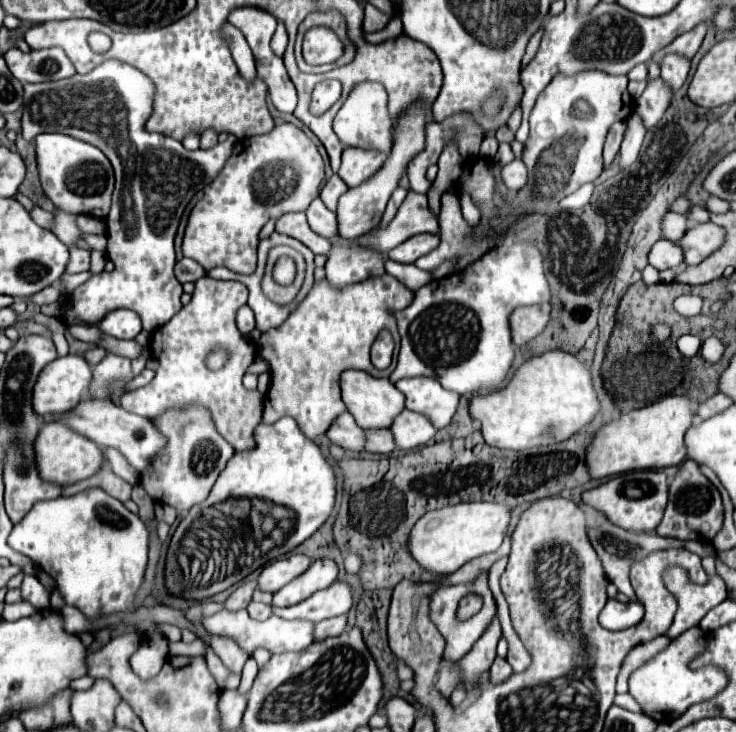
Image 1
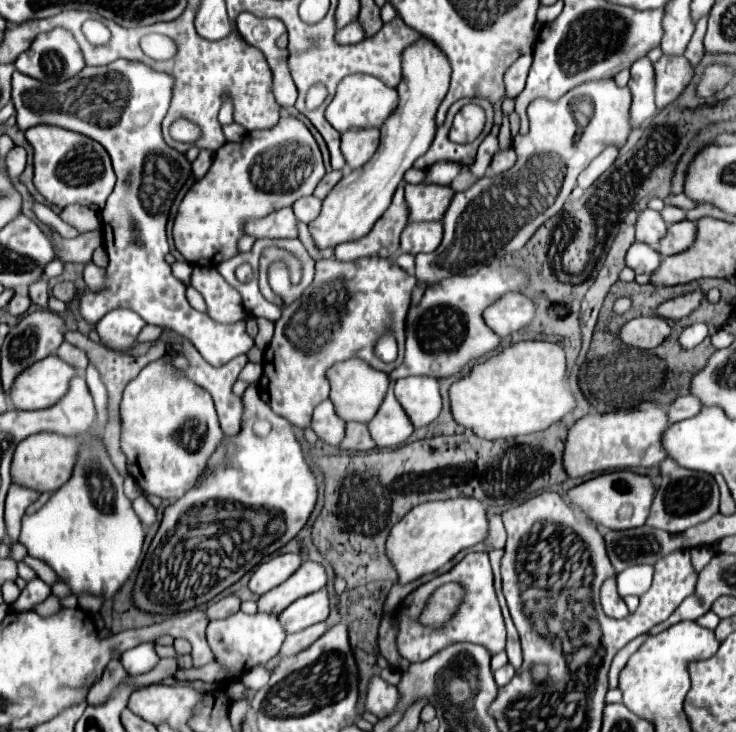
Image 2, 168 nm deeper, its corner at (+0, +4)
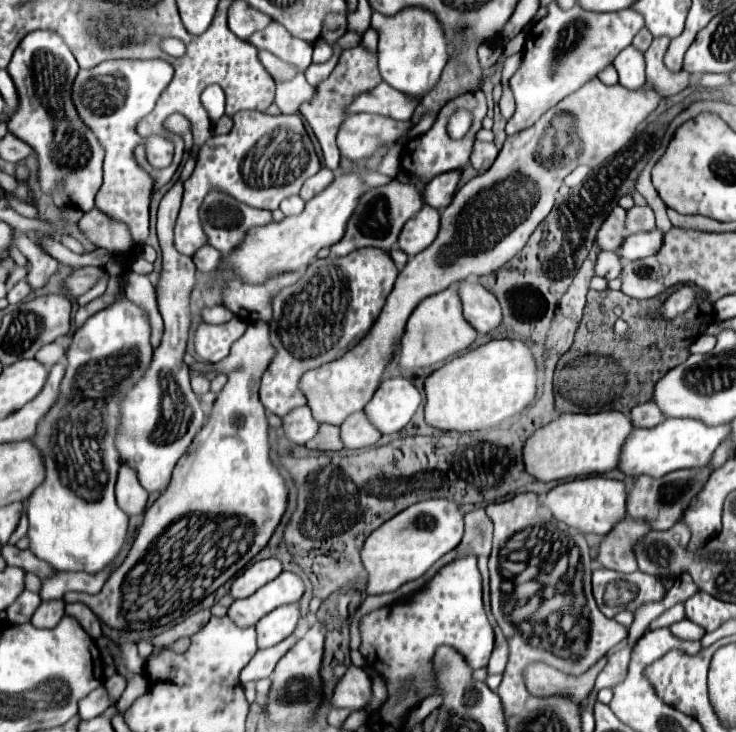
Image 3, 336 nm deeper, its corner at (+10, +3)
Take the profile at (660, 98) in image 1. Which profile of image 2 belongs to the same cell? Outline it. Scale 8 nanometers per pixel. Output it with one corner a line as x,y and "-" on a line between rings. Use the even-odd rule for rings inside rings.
664,56
654,62
656,70
656,106
662,110
674,102
694,78
694,68
684,56

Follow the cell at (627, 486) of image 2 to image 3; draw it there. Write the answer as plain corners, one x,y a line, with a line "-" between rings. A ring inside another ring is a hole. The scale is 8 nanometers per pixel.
586,477
586,479
574,479
556,485
552,491
546,493
542,503
552,511
552,515
558,521
578,529
580,533
608,535
622,519
628,517
626,495
628,495
626,485
622,481
608,477

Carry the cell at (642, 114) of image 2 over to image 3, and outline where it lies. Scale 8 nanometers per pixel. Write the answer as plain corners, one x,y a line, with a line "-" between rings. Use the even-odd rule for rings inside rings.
632,45
622,51
616,59
614,59
614,67
620,75
620,85
624,85
626,89
640,89
646,83
646,73
644,73
644,57
638,49
634,49

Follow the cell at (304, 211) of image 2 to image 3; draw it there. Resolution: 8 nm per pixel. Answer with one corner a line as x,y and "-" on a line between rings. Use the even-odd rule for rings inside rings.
294,195
294,197
284,199
282,205
280,205
280,209
282,209
284,215
300,215
304,211
304,205
306,205
304,199
300,195

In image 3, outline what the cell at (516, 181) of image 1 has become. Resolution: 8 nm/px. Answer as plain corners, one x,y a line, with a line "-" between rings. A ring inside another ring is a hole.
476,141
474,143
474,157
470,157
470,163
472,163
474,169
486,171
494,163
496,155
498,155
498,149
496,149
494,143
480,143
480,141

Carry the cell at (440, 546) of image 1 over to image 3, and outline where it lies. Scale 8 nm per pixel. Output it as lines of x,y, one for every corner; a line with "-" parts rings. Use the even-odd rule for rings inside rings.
428,499
410,505
390,521
380,525
362,549
362,563
368,571
368,595
396,591
400,585
422,577
436,559
458,547
464,535
464,513
448,499

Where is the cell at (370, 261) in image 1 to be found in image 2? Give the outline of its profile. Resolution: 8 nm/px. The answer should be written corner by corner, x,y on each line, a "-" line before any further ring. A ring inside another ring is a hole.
398,186
392,204
372,226
372,230
354,242
344,242
336,246
336,260
352,262
362,256
382,256
392,258
400,248
400,234
408,224
408,206
404,204
404,188

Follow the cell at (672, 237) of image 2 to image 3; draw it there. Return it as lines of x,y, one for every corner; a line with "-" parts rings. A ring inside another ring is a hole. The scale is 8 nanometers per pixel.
660,229
634,233
634,235
626,237
626,241
618,253
628,261
650,257
650,255
658,253
658,249
662,247
662,241
664,241
664,233

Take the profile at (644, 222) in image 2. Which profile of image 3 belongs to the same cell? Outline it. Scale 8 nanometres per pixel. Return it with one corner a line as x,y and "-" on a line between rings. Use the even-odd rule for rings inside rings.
622,207
612,209
612,213
602,223
598,237
596,237
596,241
602,249
610,249
610,251
620,249
620,245
624,243
624,237
628,237
628,229
626,229
624,221
626,221
626,211

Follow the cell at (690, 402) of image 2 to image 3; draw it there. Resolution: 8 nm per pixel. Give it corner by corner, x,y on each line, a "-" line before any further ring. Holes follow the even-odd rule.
654,401
634,407
630,417
632,417
636,427
654,427
666,419
666,415
660,411
660,407

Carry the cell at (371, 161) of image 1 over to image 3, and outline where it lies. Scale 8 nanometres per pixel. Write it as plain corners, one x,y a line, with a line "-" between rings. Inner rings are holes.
360,113
358,117
346,117
338,131
338,149
348,161
362,161
382,145
382,141
394,141
402,133
406,121
390,121
388,117
374,117

